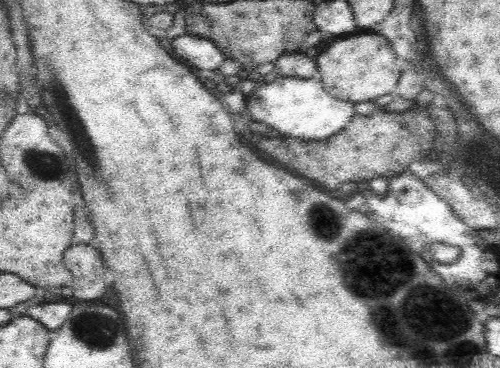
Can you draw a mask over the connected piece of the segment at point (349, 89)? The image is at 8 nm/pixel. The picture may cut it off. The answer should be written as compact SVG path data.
M376 32L336 40L326 50L318 52L320 54L316 58L317 72L321 75L324 88L330 96L353 103L374 101L384 94L389 94L398 84L403 70L410 67L409 61L399 59L391 42Z

